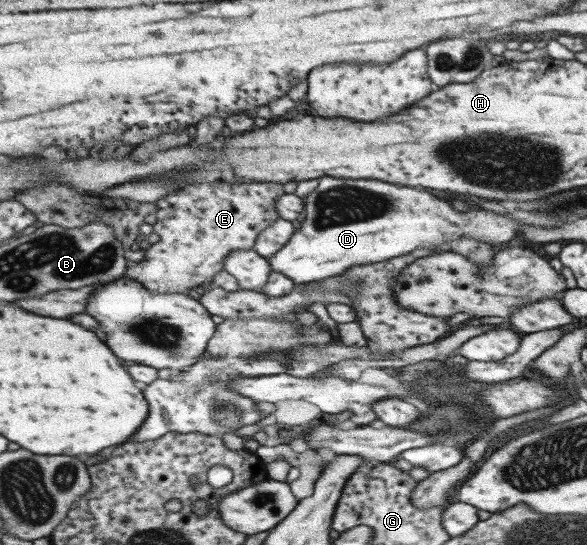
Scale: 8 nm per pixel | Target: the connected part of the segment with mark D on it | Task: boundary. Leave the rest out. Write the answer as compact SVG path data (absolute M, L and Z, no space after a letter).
M322 176L317 187L303 199L305 219L299 225L299 230L293 230L289 241L279 248L279 251L265 259L270 270L289 277L293 285L305 285L320 281L336 274L343 274L348 268L358 264L375 264L389 261L391 258L403 257L413 253L415 249L429 249L441 243L457 241L457 239L473 239L493 248L499 244L513 242L519 238L519 223L529 227L553 227L558 216L551 211L528 211L526 207L515 209L509 214L496 214L492 211L470 210L459 212L451 205L425 190L413 190L409 186L393 186L381 180L355 180Z

